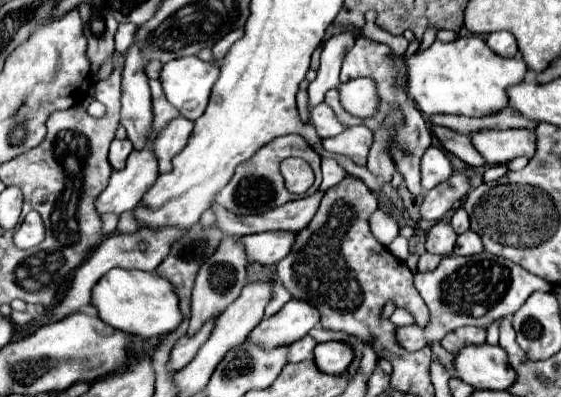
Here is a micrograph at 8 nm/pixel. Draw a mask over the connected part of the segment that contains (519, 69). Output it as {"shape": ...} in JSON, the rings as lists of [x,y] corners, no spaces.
{"shape":[[[479,35],[457,37],[451,43],[435,41],[425,51],[405,57],[407,85],[405,93],[425,115],[453,113],[467,117],[483,117],[497,113],[507,105],[505,89],[525,79],[527,65],[523,59],[503,59],[495,55]]]}

